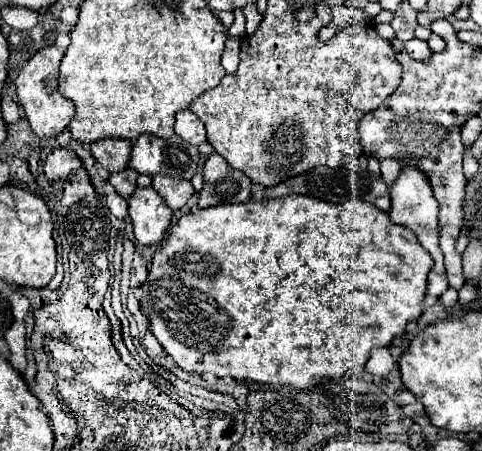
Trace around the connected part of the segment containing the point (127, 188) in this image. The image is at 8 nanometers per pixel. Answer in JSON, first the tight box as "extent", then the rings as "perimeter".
{"extent":[110,168,138,198],"perimeter":[[[126,168],[122,172],[116,172],[116,174],[110,174],[110,182],[112,186],[116,188],[116,192],[124,198],[130,198],[132,192],[136,190],[136,178],[138,178],[138,172],[132,170],[132,168]]]}

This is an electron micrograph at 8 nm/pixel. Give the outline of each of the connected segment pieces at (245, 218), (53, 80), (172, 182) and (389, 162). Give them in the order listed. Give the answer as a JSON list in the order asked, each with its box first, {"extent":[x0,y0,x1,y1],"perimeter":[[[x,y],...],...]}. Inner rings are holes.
[{"extent":[140,194,434,388],"perimeter":[[[290,194],[286,198],[274,198],[274,200],[248,200],[248,202],[242,202],[242,204],[224,204],[224,206],[210,206],[210,208],[194,208],[190,210],[188,214],[184,214],[176,226],[172,226],[168,238],[160,244],[158,252],[154,254],[154,260],[152,260],[152,266],[148,270],[148,278],[146,282],[142,284],[142,298],[140,298],[140,308],[142,312],[148,316],[150,320],[150,330],[152,334],[156,336],[156,340],[160,342],[160,346],[174,358],[176,366],[180,366],[182,370],[186,372],[198,372],[198,374],[204,374],[204,372],[210,372],[218,378],[236,378],[236,380],[256,380],[260,384],[286,384],[286,386],[294,386],[294,388],[312,388],[316,386],[318,382],[322,382],[322,378],[339,379],[346,372],[352,370],[354,366],[364,366],[366,360],[370,358],[370,350],[376,348],[376,346],[390,346],[390,342],[404,334],[406,330],[406,324],[410,320],[416,320],[420,318],[422,314],[422,300],[424,300],[424,294],[426,294],[426,276],[428,272],[432,270],[434,266],[434,260],[432,256],[428,256],[428,252],[418,244],[416,236],[412,236],[412,232],[408,228],[402,228],[398,224],[394,224],[390,220],[390,216],[386,212],[382,212],[380,208],[376,208],[374,204],[368,204],[364,200],[346,200],[342,204],[330,204],[330,202],[324,202],[324,200],[316,200],[311,196],[298,196],[298,194]]]},{"extent":[16,46,74,136],"perimeter":[[[46,46],[42,50],[38,50],[20,70],[18,78],[16,78],[16,88],[18,88],[18,98],[20,104],[26,112],[26,120],[30,122],[32,130],[38,136],[56,136],[62,130],[68,128],[70,120],[74,118],[74,104],[72,100],[60,96],[58,92],[58,68],[62,62],[64,50],[56,48],[56,46]]]},{"extent":[152,174,194,210],"perimeter":[[[164,174],[152,176],[152,188],[164,198],[164,202],[172,210],[180,210],[188,202],[188,198],[194,194],[194,188],[188,180],[164,176]]]},{"extent":[380,158,400,184],"perimeter":[[[396,158],[380,160],[380,172],[382,172],[382,178],[386,180],[386,184],[392,184],[394,176],[398,176],[398,170],[400,170],[400,164],[396,164]]]}]

